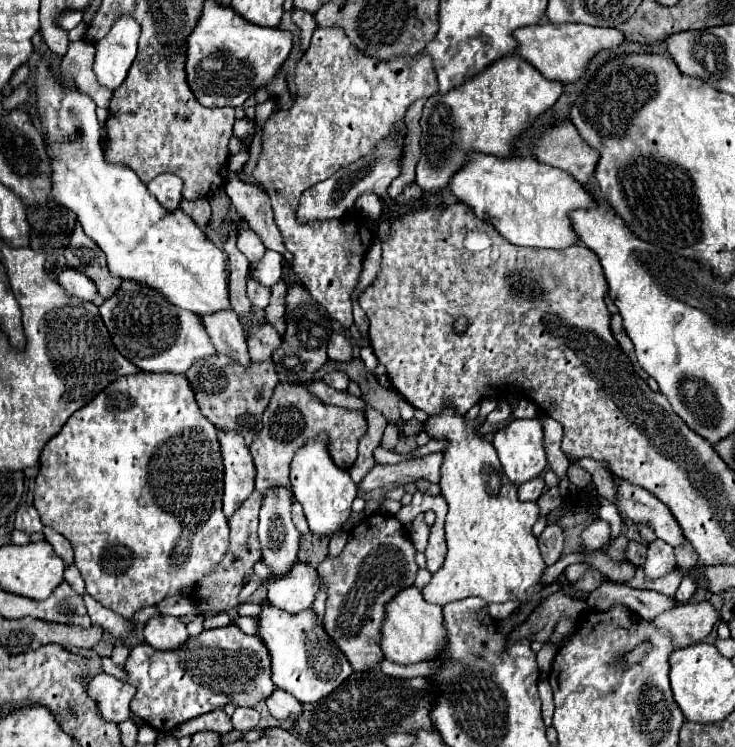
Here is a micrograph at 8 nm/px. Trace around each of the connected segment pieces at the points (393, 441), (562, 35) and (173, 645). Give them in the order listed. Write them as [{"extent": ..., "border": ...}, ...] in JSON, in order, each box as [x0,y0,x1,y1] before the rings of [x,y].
[{"extent":[380,423,399,451],"border":[[[389,423],[384,431],[380,446],[387,450],[394,451],[399,441],[399,429],[396,425]]]},{"extent":[514,23,626,83],"border":[[[564,23],[564,25],[532,25],[526,29],[518,29],[514,33],[518,39],[518,53],[538,67],[538,71],[548,77],[556,79],[562,83],[576,83],[582,73],[586,73],[588,63],[604,49],[614,49],[626,41],[624,33],[612,27],[590,27],[590,25],[574,25],[574,23]]]},{"extent":[146,615,188,651],"border":[[[156,615],[146,623],[146,643],[156,651],[174,651],[188,641],[186,625],[178,617]]]}]

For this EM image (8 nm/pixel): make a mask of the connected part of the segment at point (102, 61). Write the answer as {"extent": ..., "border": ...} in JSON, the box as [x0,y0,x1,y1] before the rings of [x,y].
{"extent":[94,15,140,91],"border":[[[124,15],[114,23],[110,33],[96,43],[94,73],[100,85],[112,91],[122,85],[136,57],[138,37],[140,37],[138,21]]]}

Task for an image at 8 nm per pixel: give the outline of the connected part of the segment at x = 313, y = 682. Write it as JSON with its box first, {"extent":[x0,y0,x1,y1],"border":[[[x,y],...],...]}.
{"extent":[258,603,352,703],"border":[[[268,603],[260,613],[258,635],[264,639],[266,647],[270,647],[272,679],[276,687],[294,695],[300,703],[316,703],[324,699],[352,675],[350,663],[342,651],[330,643],[322,623],[314,621],[312,611],[304,611],[304,615],[286,615],[286,611],[278,611]]]}

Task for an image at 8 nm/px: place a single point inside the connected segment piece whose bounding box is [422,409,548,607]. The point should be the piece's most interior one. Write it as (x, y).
(492, 553)

